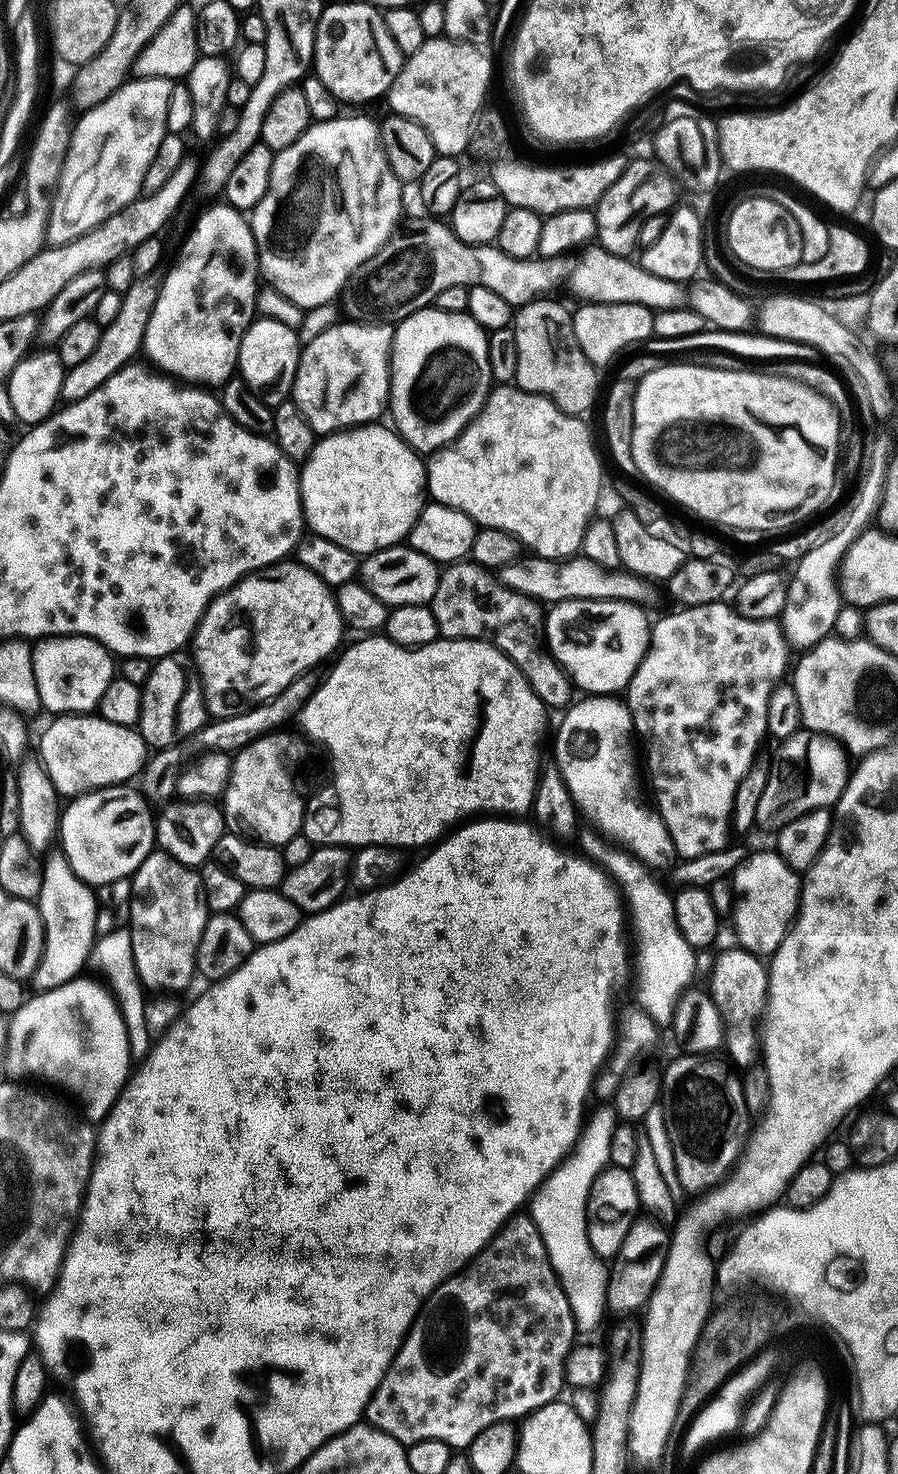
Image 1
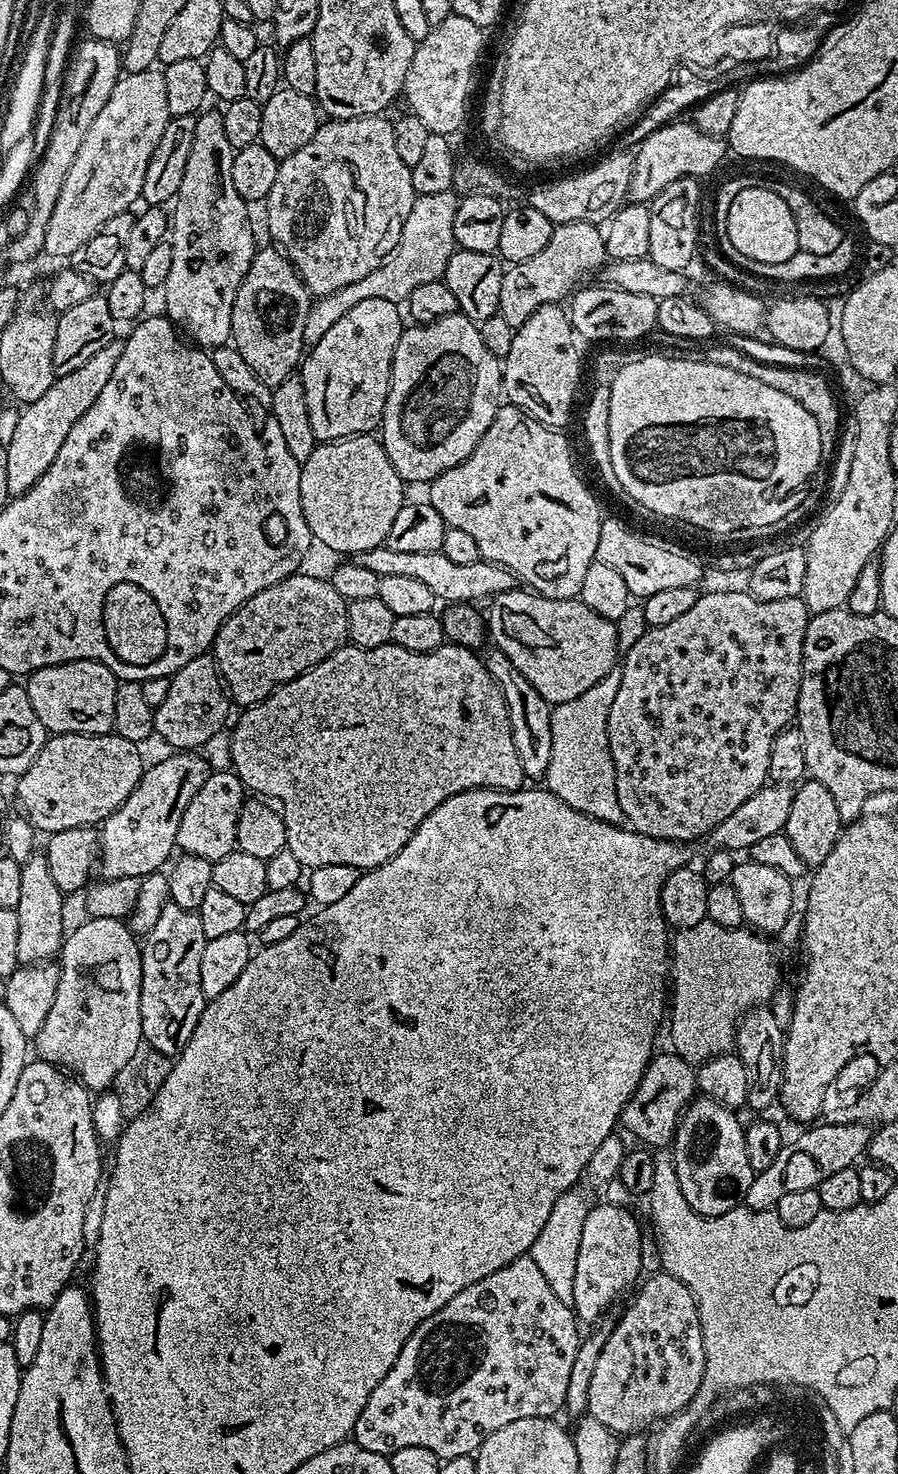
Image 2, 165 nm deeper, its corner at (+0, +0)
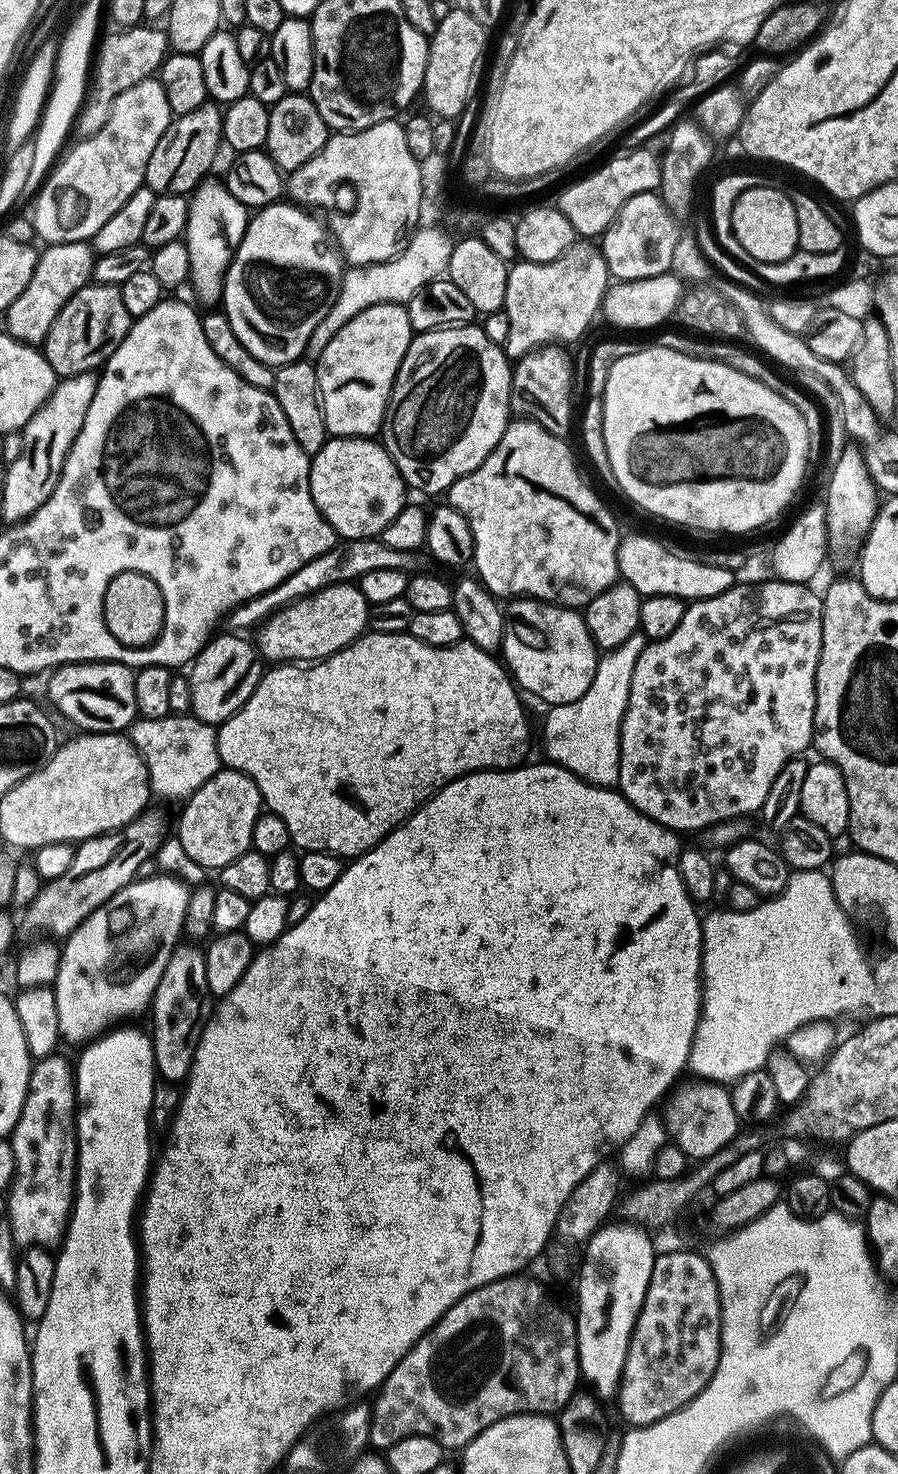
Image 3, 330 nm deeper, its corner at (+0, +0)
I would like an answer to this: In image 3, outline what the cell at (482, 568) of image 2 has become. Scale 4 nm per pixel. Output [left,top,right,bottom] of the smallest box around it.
[226,538,421,630]

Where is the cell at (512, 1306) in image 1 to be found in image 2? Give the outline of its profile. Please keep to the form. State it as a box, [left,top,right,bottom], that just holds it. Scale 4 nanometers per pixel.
[354,1254,582,1458]

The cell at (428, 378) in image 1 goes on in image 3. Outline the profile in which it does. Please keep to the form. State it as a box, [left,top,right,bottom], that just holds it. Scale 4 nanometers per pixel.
[382,323,513,496]

